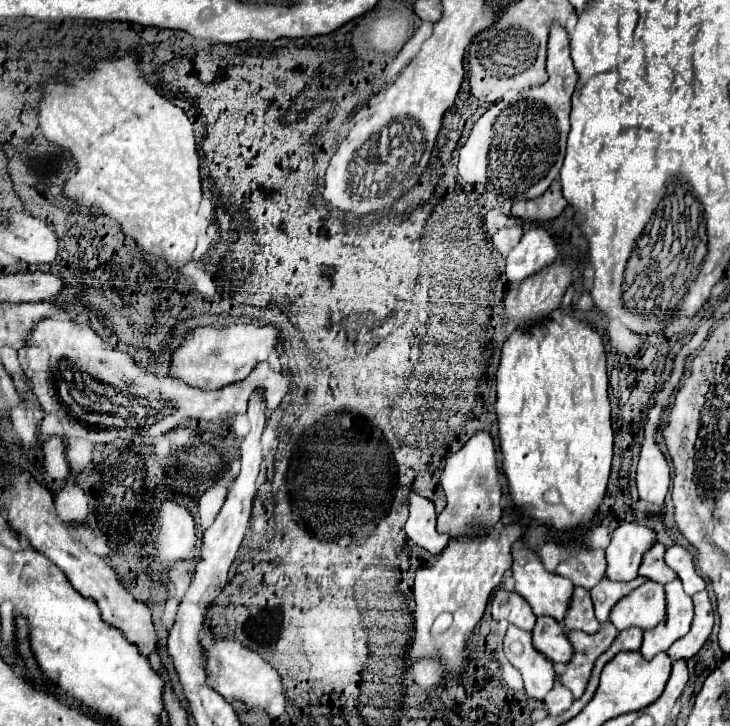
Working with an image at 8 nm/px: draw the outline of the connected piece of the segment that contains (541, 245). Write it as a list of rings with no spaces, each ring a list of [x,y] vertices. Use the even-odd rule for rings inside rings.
[[[532,225],[506,257],[506,279],[510,285],[522,283],[522,279],[550,267],[556,257],[558,253],[552,235],[544,227]]]

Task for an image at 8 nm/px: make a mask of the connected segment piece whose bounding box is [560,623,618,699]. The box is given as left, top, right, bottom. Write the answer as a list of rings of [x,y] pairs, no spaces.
[[[606,623],[594,635],[586,635],[584,631],[566,631],[566,633],[574,645],[574,659],[568,663],[568,669],[560,679],[572,691],[574,699],[578,699],[586,691],[586,683],[590,679],[594,661],[612,645],[614,637],[618,635],[618,629],[612,623]]]

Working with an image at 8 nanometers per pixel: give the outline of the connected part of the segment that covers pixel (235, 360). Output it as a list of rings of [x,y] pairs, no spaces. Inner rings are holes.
[[[268,323],[264,327],[258,325],[224,325],[222,331],[216,331],[214,327],[196,327],[186,331],[182,345],[172,353],[170,357],[170,377],[184,381],[186,385],[198,387],[198,389],[220,389],[224,385],[242,381],[250,375],[250,371],[256,367],[256,363],[266,361],[268,355],[278,353],[278,345],[282,343],[280,329],[274,323]]]

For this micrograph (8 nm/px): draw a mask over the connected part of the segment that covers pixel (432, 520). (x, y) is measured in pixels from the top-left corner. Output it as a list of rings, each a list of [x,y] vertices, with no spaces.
[[[410,491],[408,497],[408,521],[406,521],[406,533],[408,537],[428,549],[430,553],[440,553],[446,545],[448,545],[448,535],[442,535],[436,531],[436,511],[434,511],[434,503],[422,495],[418,495],[416,491]]]

